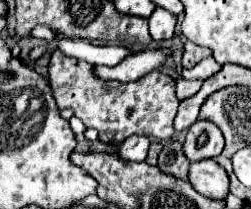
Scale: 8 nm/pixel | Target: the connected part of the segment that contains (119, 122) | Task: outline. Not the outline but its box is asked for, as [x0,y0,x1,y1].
[47,50,179,142]

